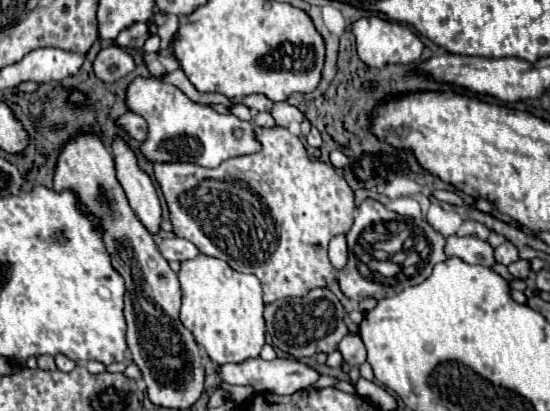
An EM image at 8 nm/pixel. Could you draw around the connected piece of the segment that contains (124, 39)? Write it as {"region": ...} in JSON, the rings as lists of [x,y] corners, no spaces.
{"region":[[[136,22],[130,28],[122,30],[120,36],[116,38],[116,42],[120,46],[124,46],[124,48],[130,48],[130,50],[134,50],[134,48],[142,50],[144,42],[148,40],[148,36],[150,36],[150,26],[144,24],[144,22]]]}

